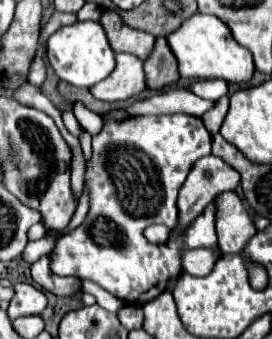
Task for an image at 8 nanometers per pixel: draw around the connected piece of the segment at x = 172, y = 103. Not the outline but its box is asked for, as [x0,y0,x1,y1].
[126,90,214,117]

